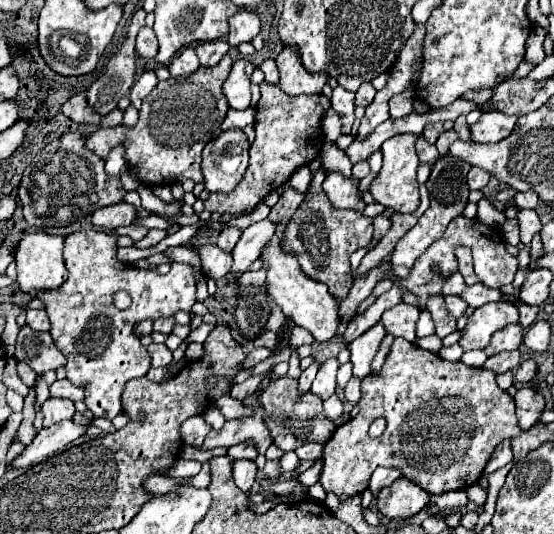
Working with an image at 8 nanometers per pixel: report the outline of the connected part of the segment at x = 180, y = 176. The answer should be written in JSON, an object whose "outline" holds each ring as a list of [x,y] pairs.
{"outline":[[[226,54],[216,66],[200,66],[194,76],[168,78],[164,82],[158,82],[158,86],[142,102],[140,120],[134,128],[100,128],[90,134],[86,148],[90,148],[96,156],[104,160],[112,148],[124,142],[126,162],[146,186],[182,184],[188,178],[196,184],[202,182],[202,150],[212,140],[214,132],[220,128],[228,112],[226,96],[222,94],[222,84],[228,78],[230,68],[232,60]]]}

